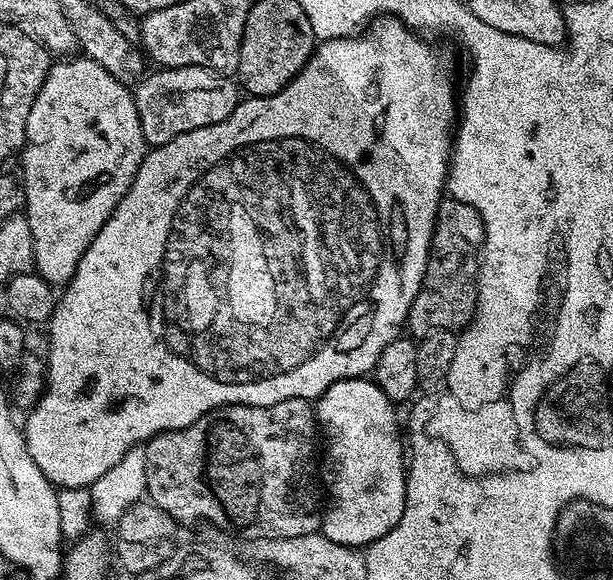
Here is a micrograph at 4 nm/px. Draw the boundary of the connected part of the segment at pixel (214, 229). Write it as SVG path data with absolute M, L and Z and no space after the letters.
M380 17L362 33L352 35L350 39L322 40L314 48L306 65L275 95L244 98L235 106L233 113L225 121L217 121L217 125L205 125L205 129L193 129L189 133L181 133L181 137L173 137L173 141L148 150L147 155L143 158L143 163L137 169L137 177L131 182L131 188L125 193L125 197L121 197L121 201L117 205L117 209L113 209L109 221L105 221L105 225L101 225L101 229L97 233L97 237L93 237L89 249L85 249L70 283L62 288L63 295L61 291L55 305L55 312L52 313L51 320L45 327L47 330L46 387L35 407L26 412L27 424L24 422L21 430L29 453L33 457L33 461L37 463L37 469L41 469L41 473L48 481L55 484L56 488L90 488L91 484L97 481L103 473L112 469L113 465L121 461L121 457L134 447L146 444L147 440L155 435L160 435L162 431L185 429L186 426L197 422L202 415L207 415L219 407L227 407L231 403L248 403L254 407L264 407L286 399L315 401L337 379L358 379L374 372L375 363L379 360L379 354L385 349L385 345L400 338L407 322L407 314L413 305L413 297L417 297L417 289L423 280L437 209L440 201L445 197L447 169L451 161L453 136L457 131L457 87L451 84L451 75L443 68L442 61L437 56L431 55L430 45L422 43L419 39L422 38L399 19Z

